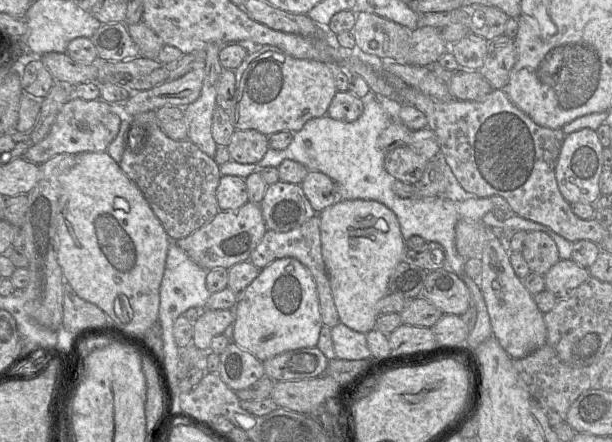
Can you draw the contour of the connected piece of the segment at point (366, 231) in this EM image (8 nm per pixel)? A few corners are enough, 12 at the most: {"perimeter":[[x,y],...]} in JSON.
{"perimeter":[[364,199],[319,214],[340,322],[367,334],[407,247]]}

